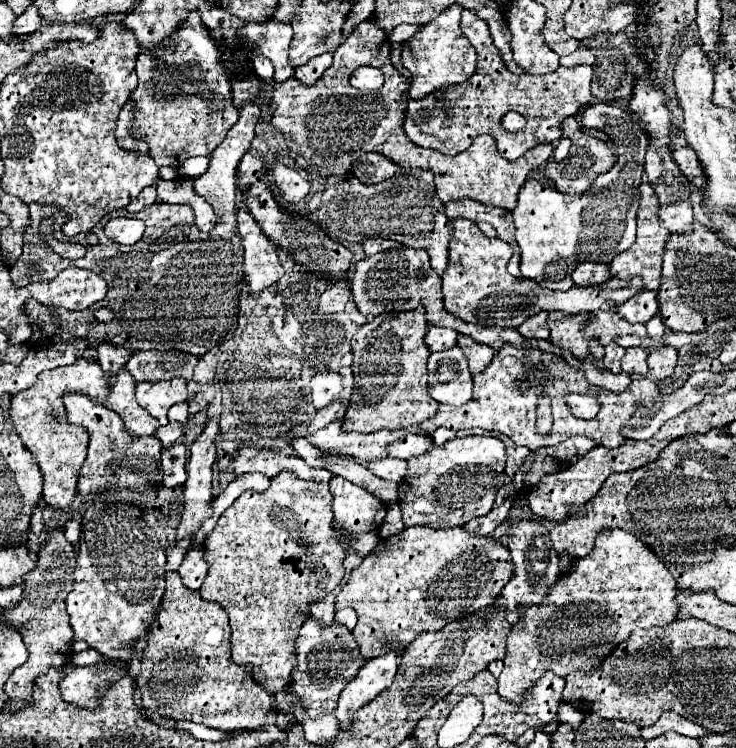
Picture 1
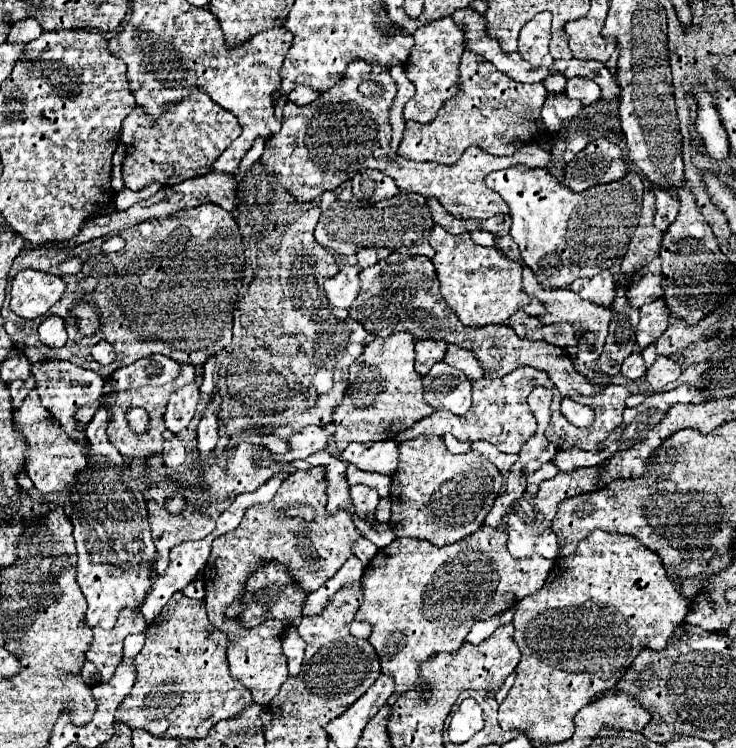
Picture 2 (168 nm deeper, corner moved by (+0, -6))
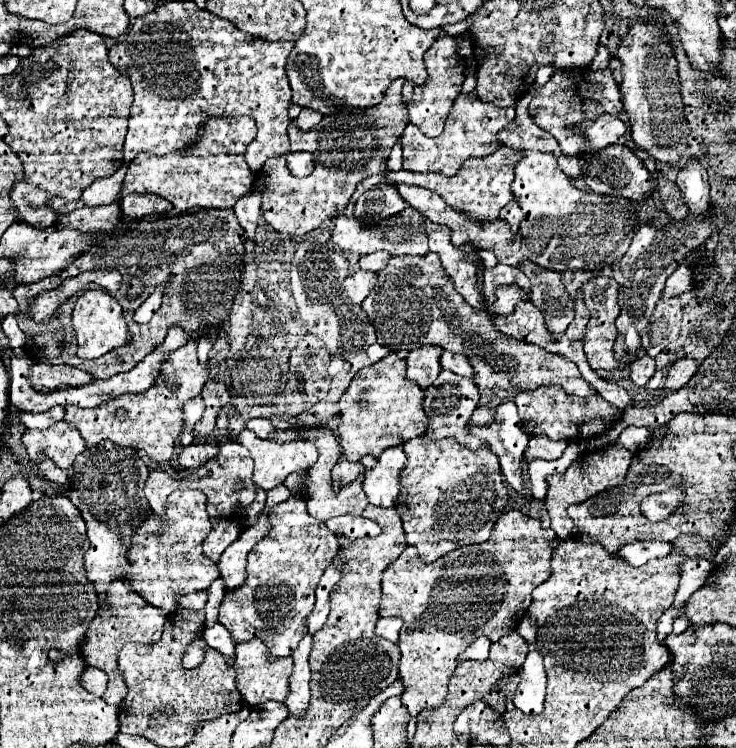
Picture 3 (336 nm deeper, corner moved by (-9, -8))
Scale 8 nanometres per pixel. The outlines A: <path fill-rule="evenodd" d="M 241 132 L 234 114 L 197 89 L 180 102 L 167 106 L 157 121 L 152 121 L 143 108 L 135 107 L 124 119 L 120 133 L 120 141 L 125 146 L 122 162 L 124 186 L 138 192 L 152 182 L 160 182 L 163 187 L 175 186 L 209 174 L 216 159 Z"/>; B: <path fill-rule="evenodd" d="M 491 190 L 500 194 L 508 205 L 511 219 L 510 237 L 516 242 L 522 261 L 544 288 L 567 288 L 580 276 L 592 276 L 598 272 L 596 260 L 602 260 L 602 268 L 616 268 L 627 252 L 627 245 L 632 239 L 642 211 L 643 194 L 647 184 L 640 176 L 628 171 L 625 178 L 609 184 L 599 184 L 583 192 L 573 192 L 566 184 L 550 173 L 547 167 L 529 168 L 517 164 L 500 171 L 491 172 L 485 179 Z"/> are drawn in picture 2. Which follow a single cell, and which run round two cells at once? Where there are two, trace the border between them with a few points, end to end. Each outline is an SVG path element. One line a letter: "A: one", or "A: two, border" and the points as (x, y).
A: one
B: one

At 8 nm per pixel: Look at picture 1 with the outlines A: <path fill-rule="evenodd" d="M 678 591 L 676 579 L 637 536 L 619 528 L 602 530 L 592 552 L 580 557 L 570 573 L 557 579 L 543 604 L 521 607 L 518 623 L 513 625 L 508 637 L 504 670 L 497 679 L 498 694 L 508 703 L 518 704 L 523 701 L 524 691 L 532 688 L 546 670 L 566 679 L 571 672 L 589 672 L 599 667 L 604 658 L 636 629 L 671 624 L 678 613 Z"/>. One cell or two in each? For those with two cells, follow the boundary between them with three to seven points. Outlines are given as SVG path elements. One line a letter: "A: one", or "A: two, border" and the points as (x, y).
A: one

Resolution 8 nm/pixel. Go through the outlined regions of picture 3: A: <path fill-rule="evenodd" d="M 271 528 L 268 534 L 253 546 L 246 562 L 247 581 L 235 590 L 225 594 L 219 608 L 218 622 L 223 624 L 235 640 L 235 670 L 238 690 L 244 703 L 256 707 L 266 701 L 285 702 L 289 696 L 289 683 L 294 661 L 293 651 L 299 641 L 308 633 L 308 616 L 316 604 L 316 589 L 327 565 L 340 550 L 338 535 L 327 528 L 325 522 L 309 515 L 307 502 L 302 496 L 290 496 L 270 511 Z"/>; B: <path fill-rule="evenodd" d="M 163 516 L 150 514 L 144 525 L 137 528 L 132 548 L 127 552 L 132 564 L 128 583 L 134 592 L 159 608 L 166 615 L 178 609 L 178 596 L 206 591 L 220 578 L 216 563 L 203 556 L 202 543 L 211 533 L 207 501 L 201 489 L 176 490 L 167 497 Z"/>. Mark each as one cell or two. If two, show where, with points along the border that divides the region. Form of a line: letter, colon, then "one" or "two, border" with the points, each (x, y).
A: two, border (236, 643), (258, 637), (266, 644), (271, 656), (291, 656)
B: one

